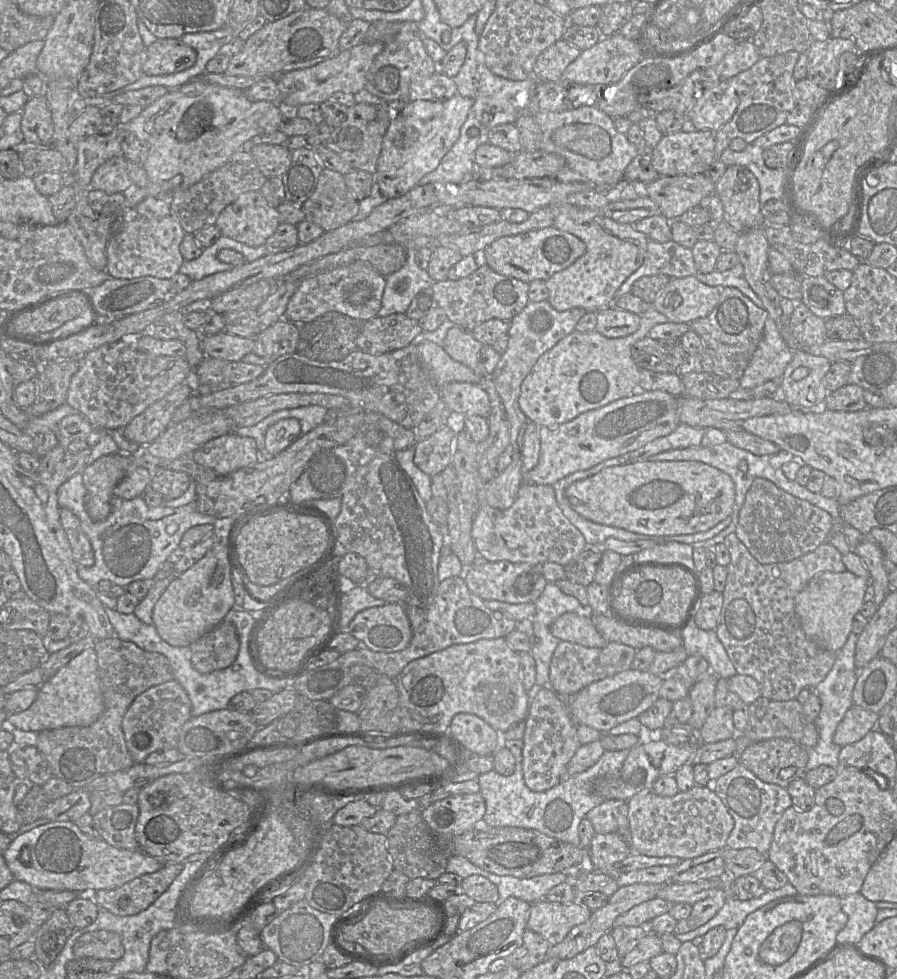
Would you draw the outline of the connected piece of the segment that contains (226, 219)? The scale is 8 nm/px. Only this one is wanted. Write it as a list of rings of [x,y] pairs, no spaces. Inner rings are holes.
[[[248,191],[222,210],[215,226],[223,236],[251,247],[258,247],[265,244],[280,223],[278,210],[267,202],[261,191]]]

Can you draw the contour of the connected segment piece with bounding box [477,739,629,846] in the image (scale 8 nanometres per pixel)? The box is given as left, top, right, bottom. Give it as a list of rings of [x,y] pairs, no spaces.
[[[502,739],[501,746],[508,748],[513,754],[515,770],[509,776],[501,775],[494,769],[478,775],[480,794],[486,807],[482,825],[486,827],[510,826],[534,829],[575,846],[580,845],[578,827],[581,820],[592,808],[606,801],[594,794],[594,780],[608,773],[618,773],[629,754],[629,750],[605,751],[599,760],[587,770],[573,776],[566,776],[549,790],[534,792],[526,786],[523,778],[523,739]]]

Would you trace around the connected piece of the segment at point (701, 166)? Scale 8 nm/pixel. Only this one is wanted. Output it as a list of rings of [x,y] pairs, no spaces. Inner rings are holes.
[[[682,130],[665,134],[652,149],[652,164],[660,176],[705,172],[715,160],[715,132]]]

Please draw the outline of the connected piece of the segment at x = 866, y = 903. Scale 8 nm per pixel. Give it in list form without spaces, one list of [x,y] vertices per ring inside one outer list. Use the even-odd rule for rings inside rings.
[[[860,892],[841,897],[841,907],[848,919],[837,934],[836,942],[840,943],[840,946],[859,946],[863,935],[876,924],[878,908]]]

